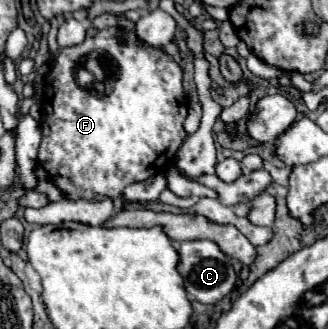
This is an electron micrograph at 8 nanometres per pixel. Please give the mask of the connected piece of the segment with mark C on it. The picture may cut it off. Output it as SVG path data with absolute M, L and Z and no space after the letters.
M190 240L190 242L180 242L178 244L178 272L184 280L184 288L190 294L190 298L202 302L202 304L216 304L224 296L228 296L236 284L236 272L230 264L230 258L220 252L216 244L210 240Z

